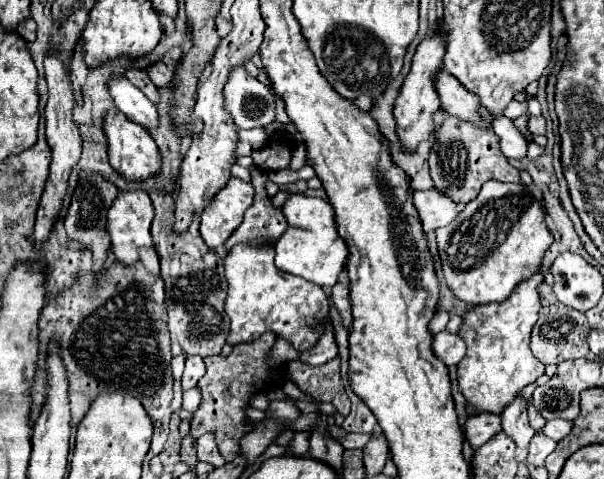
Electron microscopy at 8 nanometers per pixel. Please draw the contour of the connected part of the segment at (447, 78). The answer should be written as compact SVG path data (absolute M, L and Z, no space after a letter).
M443 68L437 72L435 78L435 86L437 86L437 94L441 100L441 108L451 114L457 116L461 120L469 120L475 124L481 124L481 118L477 114L479 108L479 96L473 92L467 92L459 80L453 80L453 76L449 72L445 72Z

